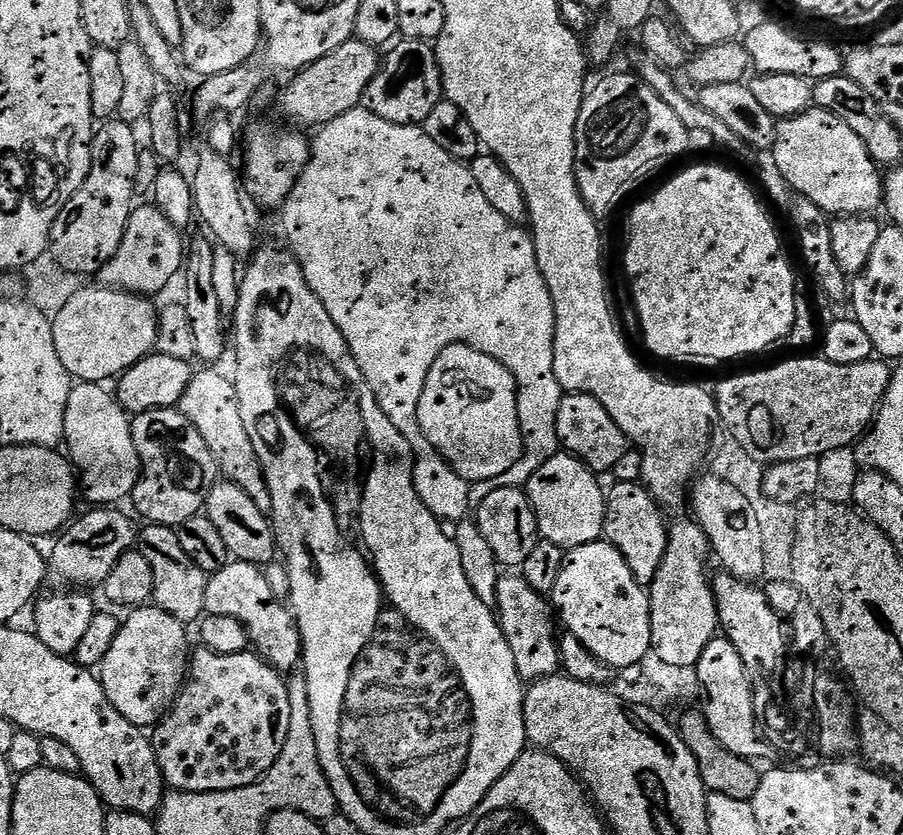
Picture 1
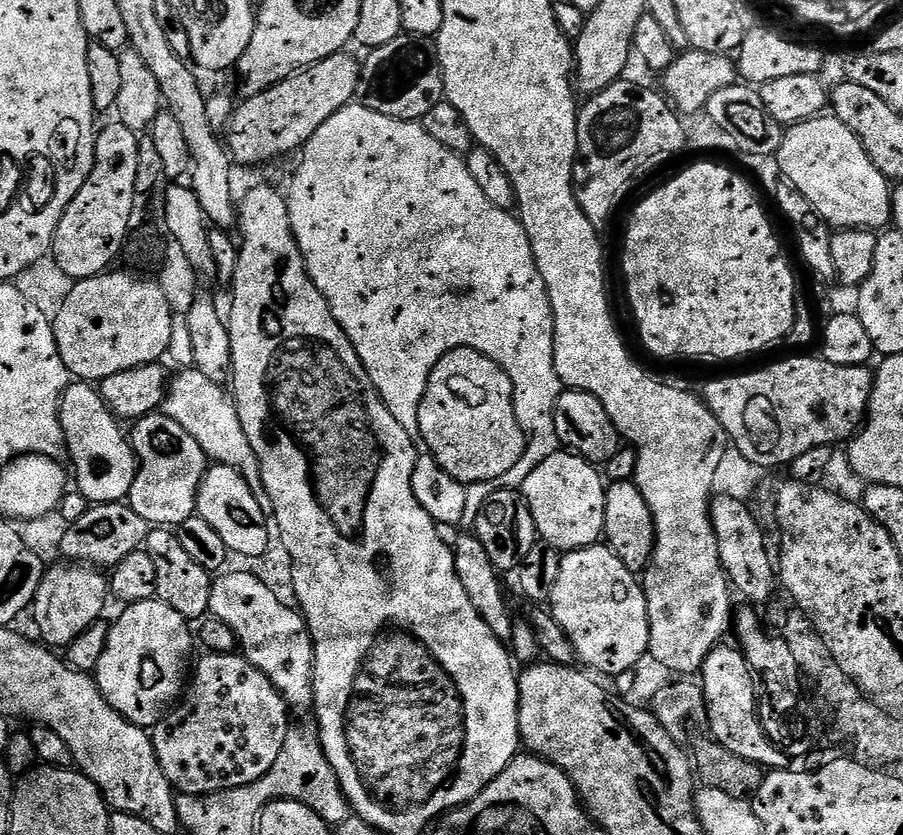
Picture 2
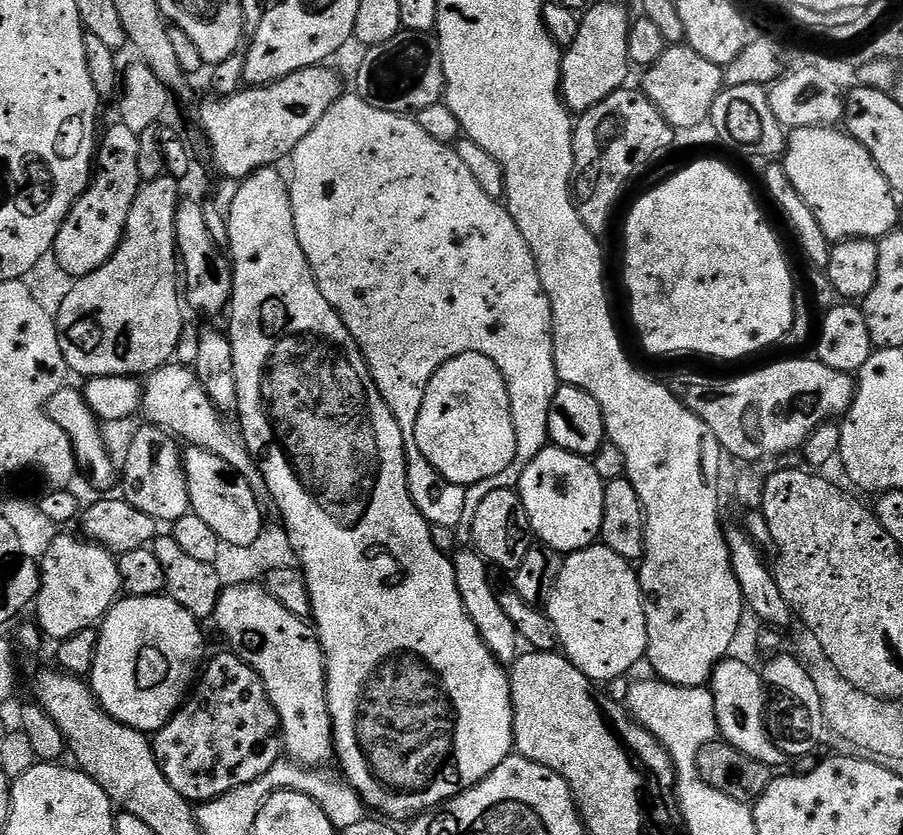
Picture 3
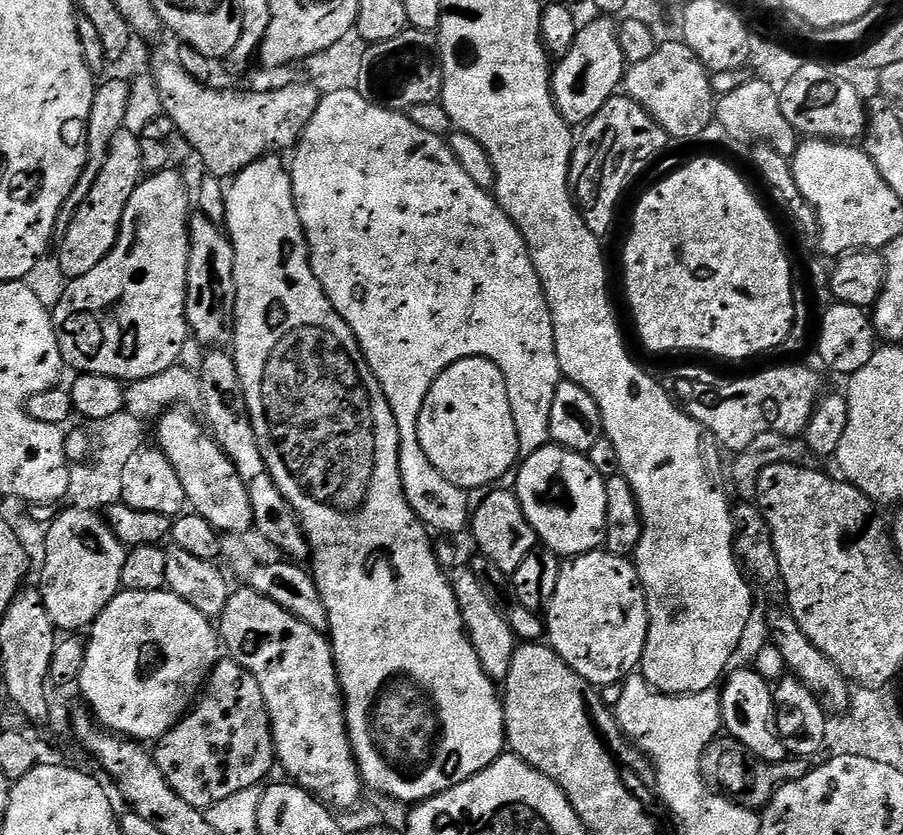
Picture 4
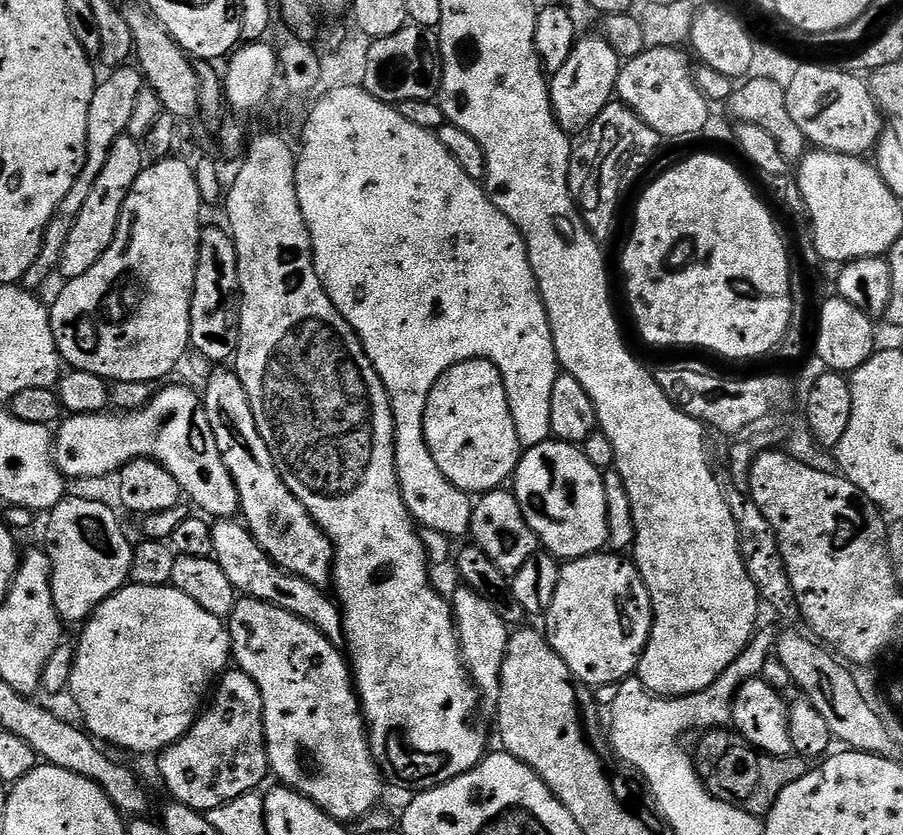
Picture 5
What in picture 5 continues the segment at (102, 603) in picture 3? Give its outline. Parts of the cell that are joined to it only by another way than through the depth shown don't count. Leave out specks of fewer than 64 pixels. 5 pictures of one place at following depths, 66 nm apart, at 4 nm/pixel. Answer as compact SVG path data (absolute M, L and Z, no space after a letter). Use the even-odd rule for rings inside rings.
M71 494L65 495L63 502L47 513L48 529L42 544L52 567L54 606L65 625L83 625L106 598L129 583L134 544L128 541L116 515L117 509Z

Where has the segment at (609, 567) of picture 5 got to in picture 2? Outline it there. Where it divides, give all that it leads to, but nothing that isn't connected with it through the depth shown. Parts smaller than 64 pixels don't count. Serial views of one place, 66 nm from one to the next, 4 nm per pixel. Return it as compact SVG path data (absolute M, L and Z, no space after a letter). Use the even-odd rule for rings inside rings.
M603 543L563 553L550 611L570 638L577 661L589 664L584 666L593 673L615 678L633 671L635 664L649 655L650 622L643 583Z

